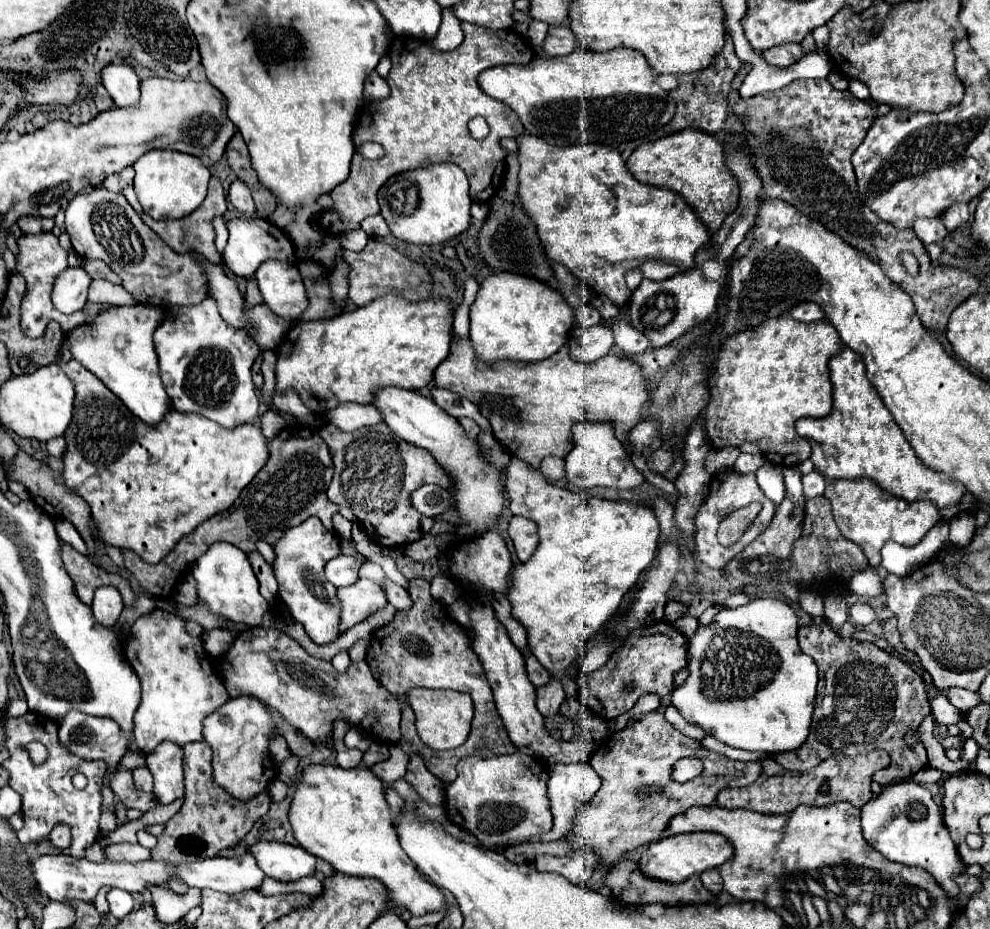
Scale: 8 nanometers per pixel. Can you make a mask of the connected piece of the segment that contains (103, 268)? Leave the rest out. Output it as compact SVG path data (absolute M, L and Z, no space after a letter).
M86 259L82 267L84 267L84 271L86 271L92 279L108 279L108 281L112 281L112 283L120 283L120 277L118 277L114 271L110 271L110 267L108 267L106 263L102 263L102 261Z

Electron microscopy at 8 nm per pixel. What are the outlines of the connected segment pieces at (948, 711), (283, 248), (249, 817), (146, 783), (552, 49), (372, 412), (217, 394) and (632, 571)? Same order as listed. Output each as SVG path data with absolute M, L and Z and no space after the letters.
M938 695L932 699L932 715L938 723L944 723L948 727L958 727L964 737L972 737L972 727L964 721L964 713L958 711L944 695Z
M232 217L226 223L226 227L230 231L230 239L226 243L226 249L224 249L222 257L224 257L224 265L234 275L252 277L256 273L256 269L260 267L260 263L264 263L268 259L280 259L280 261L296 263L296 251L294 251L292 241L288 239L288 235L280 227L268 223L266 219L260 219L260 217Z
M202 739L200 743L186 743L184 747L184 777L186 777L186 797L182 809L166 823L164 833L158 835L158 845L152 849L154 861L164 861L168 865L184 865L200 859L216 857L218 851L236 847L252 825L264 817L270 809L270 797L266 791L258 793L252 801L242 803L230 797L226 791L212 783L212 749Z
M138 767L134 771L134 783L142 791L152 791L152 773L146 767Z
M550 27L542 47L544 47L546 55L556 57L556 55L568 55L568 53L576 51L580 45L570 27Z
M342 403L336 409L326 413L326 419L344 431L354 431L364 425L374 425L382 421L382 415L374 405L358 405L358 403Z
M206 297L192 307L170 307L164 323L154 333L154 347L172 409L200 413L224 429L240 427L258 417L260 401L252 385L250 367L260 355L260 349L244 331L222 321L214 299Z
M512 457L506 467L506 491L510 497L510 511L532 519L540 527L540 543L536 553L528 559L528 563L516 565L510 573L512 585L508 587L506 597L512 607L512 617L524 625L528 649L556 679L560 679L566 695L574 697L578 685L572 677L568 677L568 667L578 659L578 651L584 643L600 633L606 621L618 611L624 595L638 583L642 571L654 559L660 527L654 511L648 507L626 501L584 497L576 491L556 487L544 479L540 469L532 469L516 457Z

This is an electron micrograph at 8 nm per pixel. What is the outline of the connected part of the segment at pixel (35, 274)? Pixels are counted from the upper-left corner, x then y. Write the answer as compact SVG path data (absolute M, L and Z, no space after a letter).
M54 233L22 235L18 239L16 271L26 279L26 293L24 293L22 305L20 305L20 327L22 327L22 333L26 337L40 337L40 335L44 335L44 329L46 329L48 321L58 321L62 325L64 333L86 323L84 311L76 311L74 315L64 315L64 313L56 311L52 301L50 301L52 283L64 271L64 265L68 265L68 253L58 245L58 237Z

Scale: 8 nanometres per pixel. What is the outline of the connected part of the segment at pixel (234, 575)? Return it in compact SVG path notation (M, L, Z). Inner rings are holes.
M216 543L192 565L192 575L198 581L200 601L206 603L212 613L222 615L234 623L244 623L248 627L260 627L262 615L270 609L270 603L260 595L258 579L244 551L228 543Z

